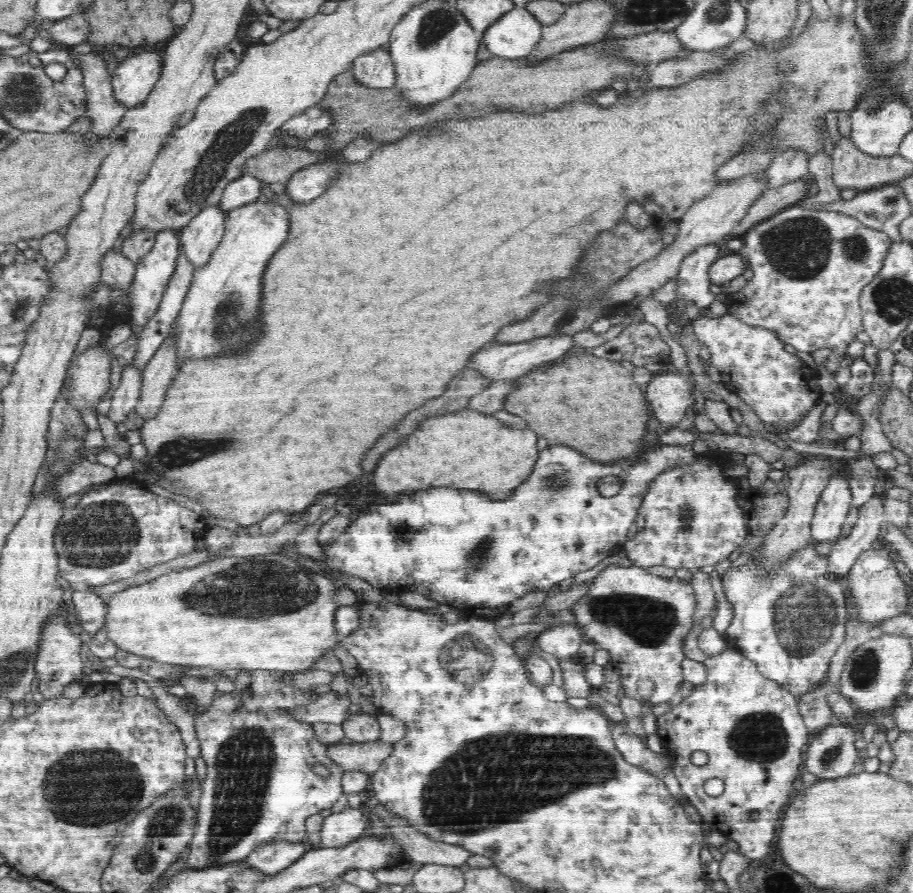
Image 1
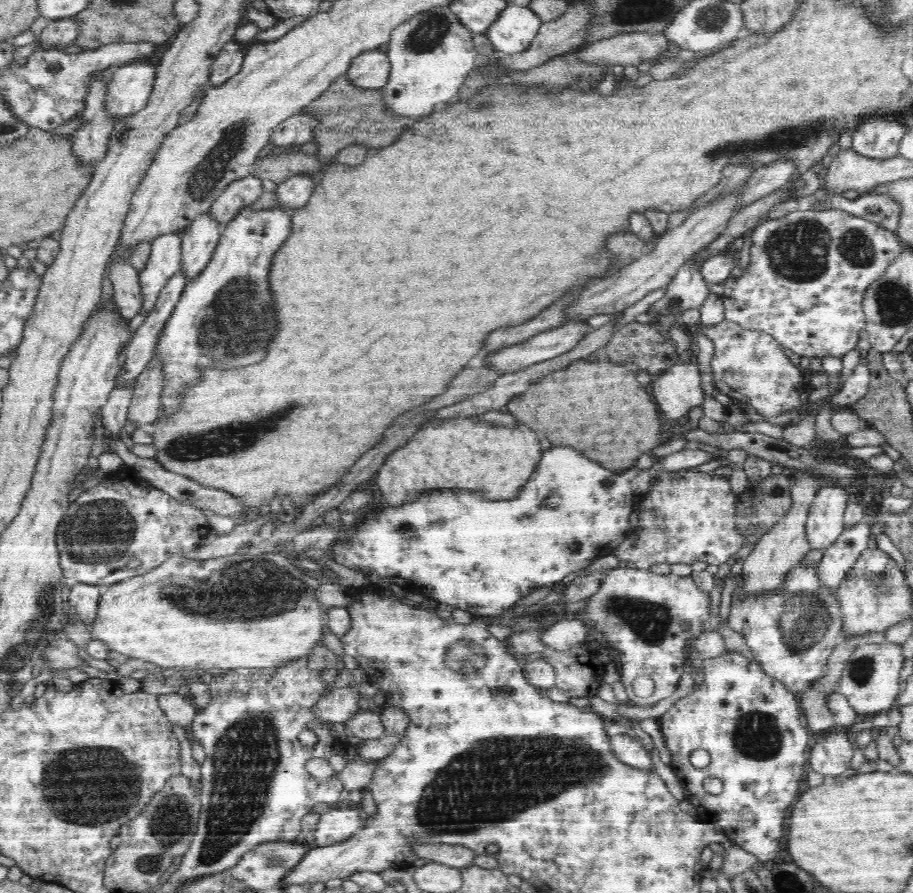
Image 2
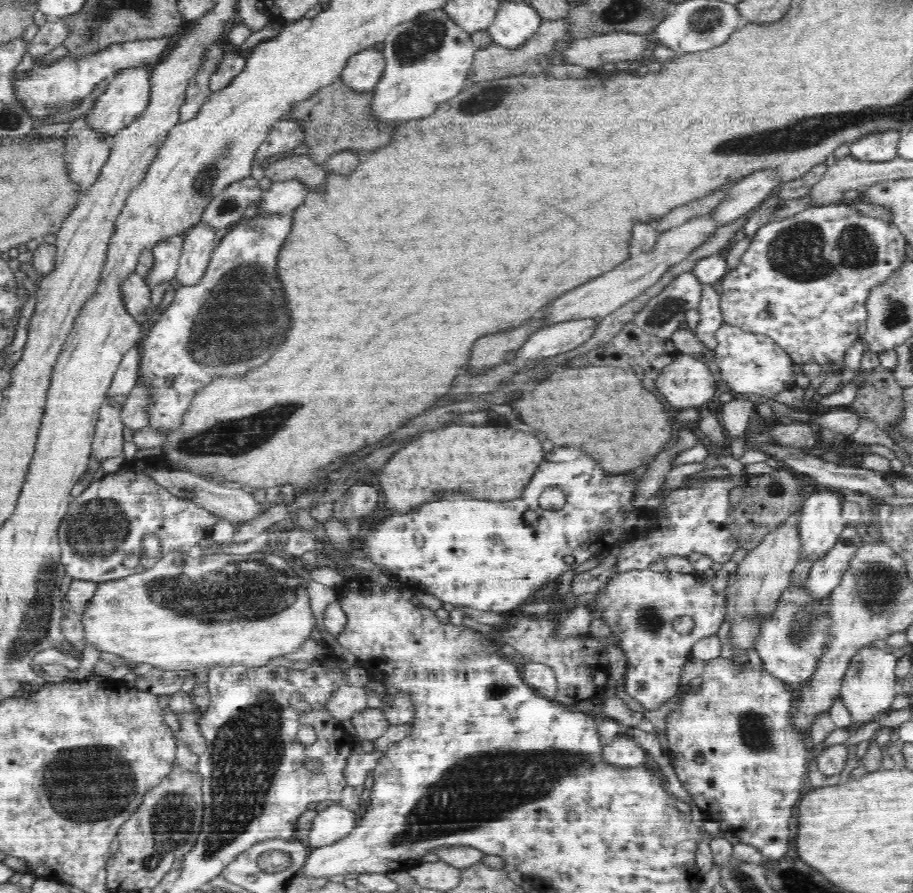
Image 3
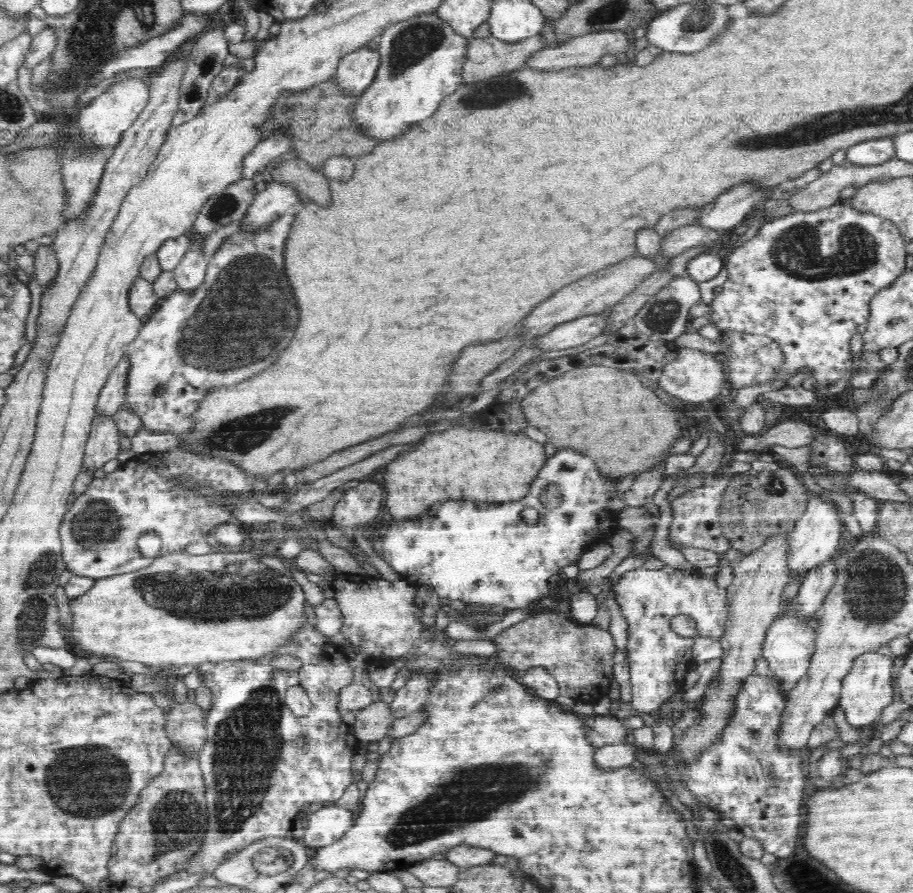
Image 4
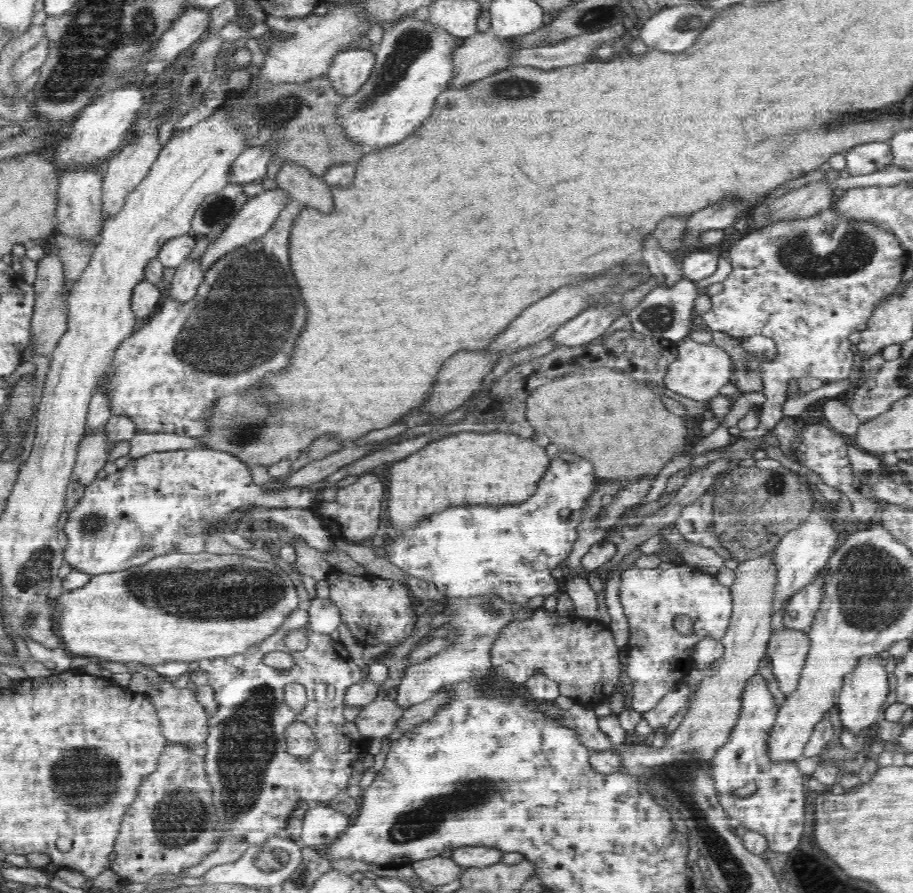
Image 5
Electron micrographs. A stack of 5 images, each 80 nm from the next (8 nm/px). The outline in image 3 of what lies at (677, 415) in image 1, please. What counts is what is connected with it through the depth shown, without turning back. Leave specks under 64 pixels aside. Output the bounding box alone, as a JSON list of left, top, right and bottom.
[654,354,714,410]

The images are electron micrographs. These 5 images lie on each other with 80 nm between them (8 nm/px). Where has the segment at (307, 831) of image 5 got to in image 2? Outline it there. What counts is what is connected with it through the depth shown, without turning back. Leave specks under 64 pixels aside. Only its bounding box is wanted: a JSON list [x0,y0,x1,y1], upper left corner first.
[313,804,365,847]

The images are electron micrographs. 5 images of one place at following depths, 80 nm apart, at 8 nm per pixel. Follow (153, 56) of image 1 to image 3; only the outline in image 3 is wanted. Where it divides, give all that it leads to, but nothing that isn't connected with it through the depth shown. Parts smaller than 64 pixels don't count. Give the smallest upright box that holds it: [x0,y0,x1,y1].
[86,67,151,139]

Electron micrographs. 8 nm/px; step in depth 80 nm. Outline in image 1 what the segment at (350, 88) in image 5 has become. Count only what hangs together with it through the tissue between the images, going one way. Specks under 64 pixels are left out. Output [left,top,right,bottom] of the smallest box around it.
[352,48,396,89]

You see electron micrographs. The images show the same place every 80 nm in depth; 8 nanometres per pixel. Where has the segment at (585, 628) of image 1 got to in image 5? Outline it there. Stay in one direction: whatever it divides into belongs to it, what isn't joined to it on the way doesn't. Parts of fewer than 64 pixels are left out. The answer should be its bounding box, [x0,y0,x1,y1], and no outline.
[619,562,732,713]

